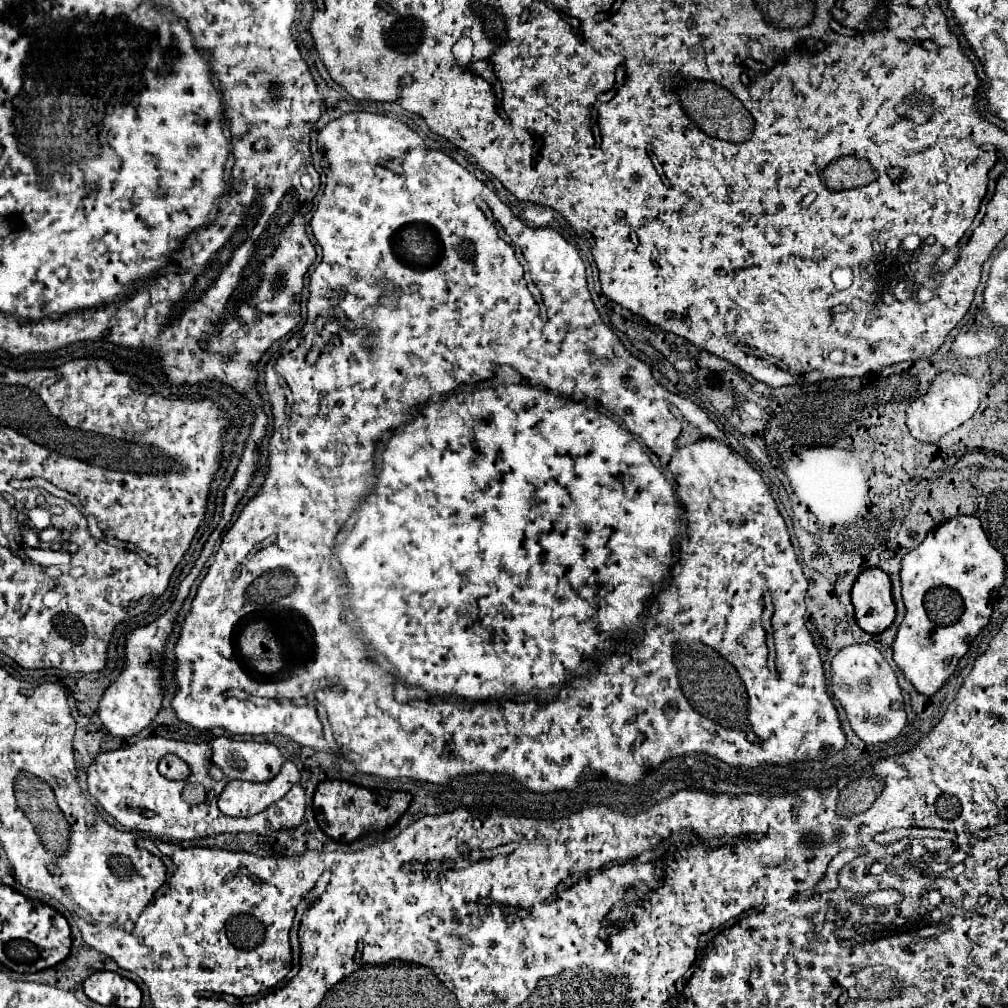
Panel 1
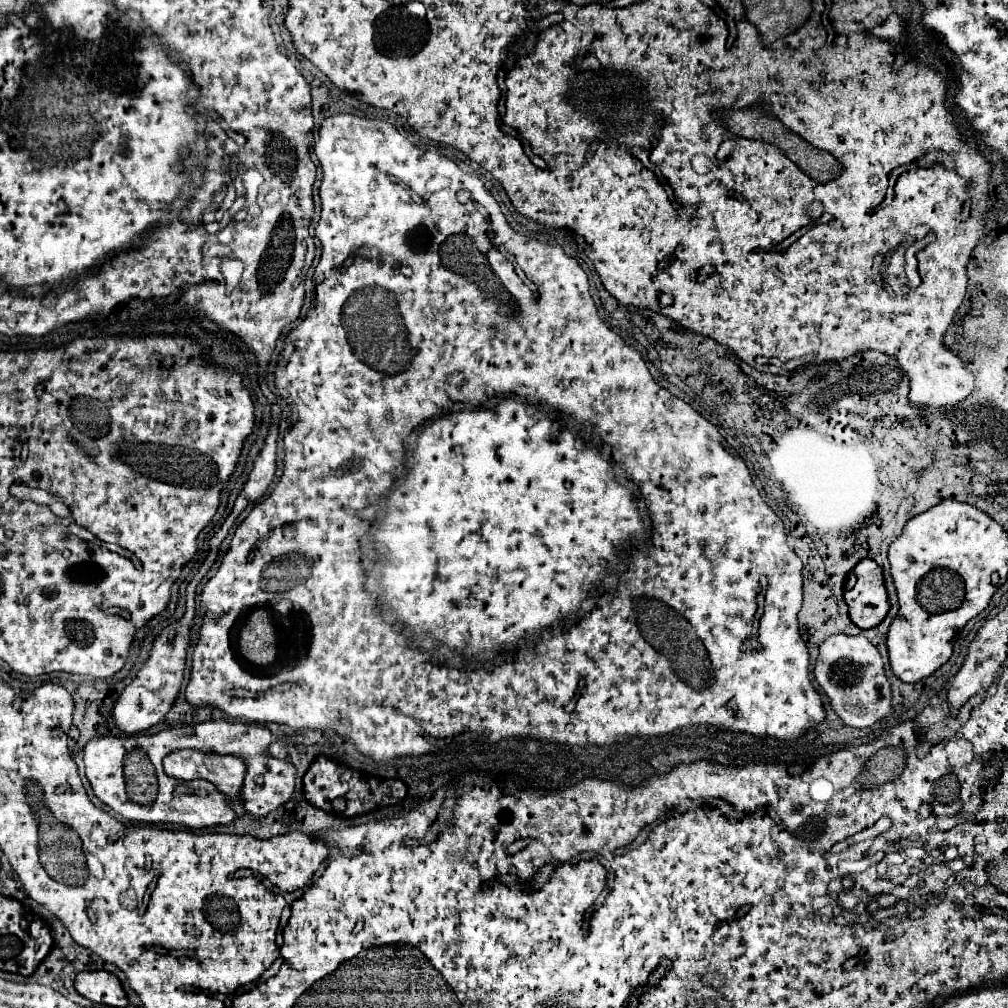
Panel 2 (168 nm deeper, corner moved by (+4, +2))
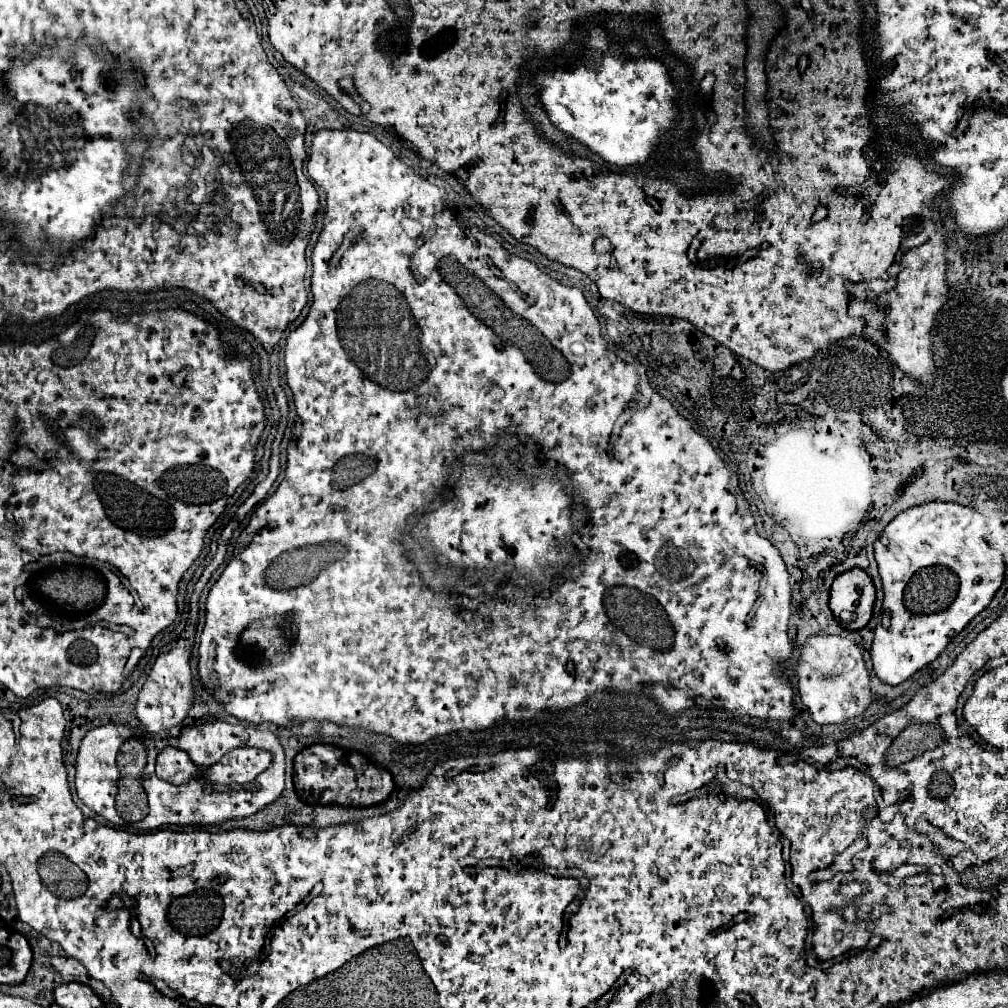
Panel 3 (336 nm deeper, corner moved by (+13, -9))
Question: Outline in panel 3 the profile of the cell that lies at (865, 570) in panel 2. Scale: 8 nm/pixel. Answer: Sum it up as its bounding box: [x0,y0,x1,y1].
[829,568,875,630]

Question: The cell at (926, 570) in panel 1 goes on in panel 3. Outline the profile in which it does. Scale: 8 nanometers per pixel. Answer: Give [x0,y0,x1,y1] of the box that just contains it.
[871,502,1005,686]

